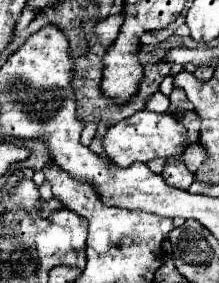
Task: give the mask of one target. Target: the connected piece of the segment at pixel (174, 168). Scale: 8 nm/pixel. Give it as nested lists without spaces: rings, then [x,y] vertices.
[[[182,154],[176,158],[166,158],[164,170],[162,170],[162,178],[176,188],[188,190],[188,186],[194,182],[194,174],[188,170],[188,166],[182,160]]]

